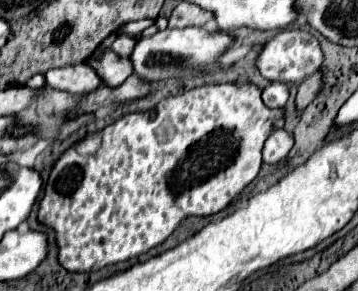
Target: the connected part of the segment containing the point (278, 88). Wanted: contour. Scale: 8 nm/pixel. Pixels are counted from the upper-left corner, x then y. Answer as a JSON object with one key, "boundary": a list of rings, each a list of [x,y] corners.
{"boundary":[[[273,82],[263,90],[263,102],[267,104],[267,108],[283,108],[287,98],[289,98],[289,90],[285,84]]]}

